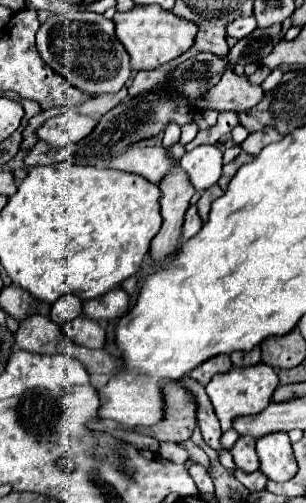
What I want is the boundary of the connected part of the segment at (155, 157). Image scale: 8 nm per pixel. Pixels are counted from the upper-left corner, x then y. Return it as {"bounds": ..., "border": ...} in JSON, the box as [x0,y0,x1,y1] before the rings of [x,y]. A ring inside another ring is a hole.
{"bounds":[108,146,172,184],"border":[[[132,146],[132,148],[126,148],[124,154],[108,162],[108,168],[140,174],[152,184],[158,184],[164,178],[164,174],[170,170],[170,166],[172,166],[172,160],[166,156],[166,152],[160,146],[154,146],[154,148]]]}

